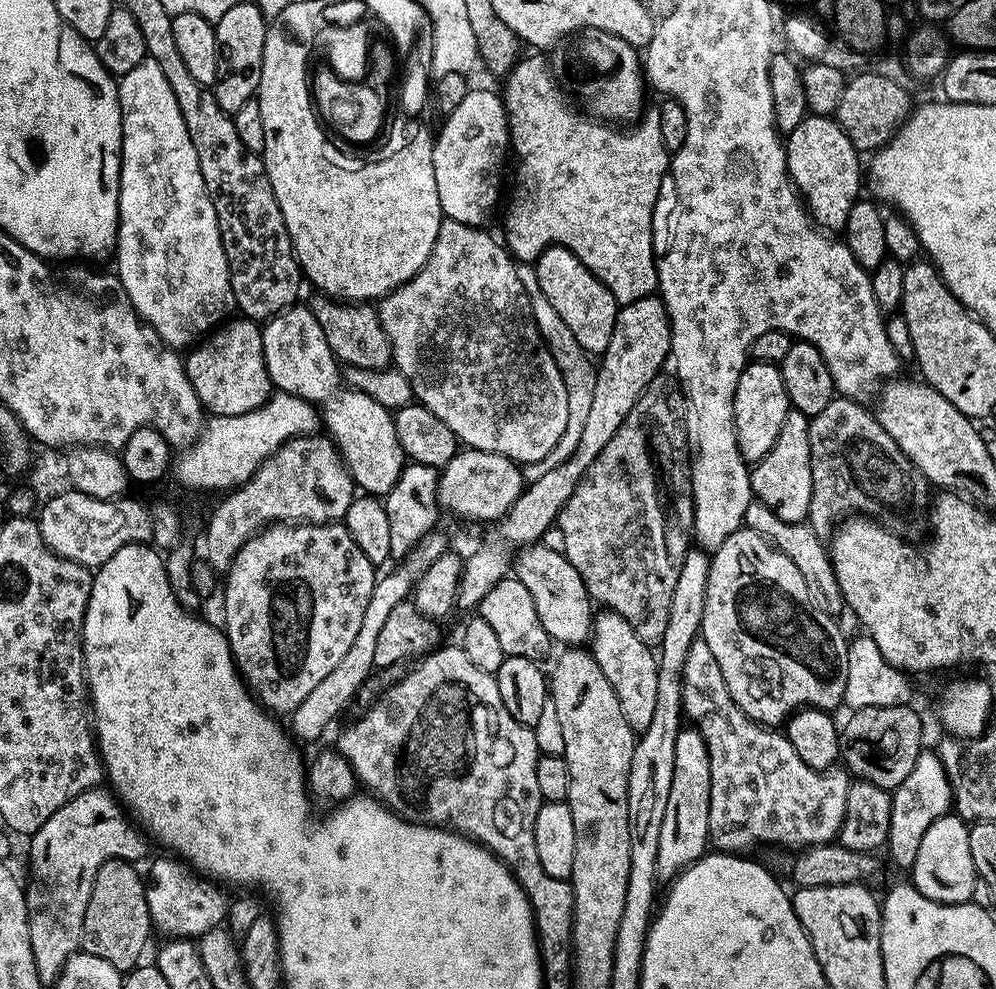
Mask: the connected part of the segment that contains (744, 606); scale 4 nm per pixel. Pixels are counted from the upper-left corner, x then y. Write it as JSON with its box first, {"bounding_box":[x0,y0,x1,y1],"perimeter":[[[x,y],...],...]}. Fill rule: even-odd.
{"bounding_box":[700,528,849,726],"perimeter":[[[749,528],[730,534],[718,550],[711,553],[706,606],[702,614],[700,636],[710,646],[726,678],[730,698],[752,720],[765,726],[780,726],[793,712],[805,708],[833,710],[844,703],[849,641],[840,633],[837,621],[825,614],[810,598],[798,566],[768,541]]]}

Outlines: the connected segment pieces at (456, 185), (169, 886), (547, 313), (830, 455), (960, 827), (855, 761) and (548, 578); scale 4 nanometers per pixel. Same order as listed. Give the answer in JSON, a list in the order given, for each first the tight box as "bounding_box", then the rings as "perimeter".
[{"bounding_box":[432,87,510,225],"perimeter":[[[473,87],[462,98],[458,110],[447,113],[440,137],[432,145],[434,182],[438,182],[438,202],[447,219],[463,224],[483,225],[500,196],[500,175],[504,159],[510,156],[508,115],[499,91]]]},{"bounding_box":[144,854,229,939],"perimeter":[[[162,854],[146,871],[144,897],[153,929],[161,937],[171,939],[198,938],[219,927],[227,917],[229,899],[215,881],[199,876],[177,857]]]},{"bounding_box":[516,262,597,481],"perimeter":[[[530,262],[519,263],[516,267],[516,273],[523,284],[523,288],[527,292],[528,300],[531,303],[532,317],[539,328],[540,337],[543,338],[544,344],[550,350],[551,357],[555,360],[555,365],[558,366],[559,373],[563,376],[563,382],[566,384],[567,392],[568,421],[566,422],[566,430],[562,434],[562,438],[558,438],[558,446],[554,446],[554,450],[549,456],[544,460],[538,461],[537,464],[527,465],[527,479],[533,481],[542,478],[542,474],[546,474],[546,470],[554,470],[554,466],[566,462],[574,454],[574,450],[577,449],[582,435],[582,429],[586,426],[586,417],[590,414],[591,403],[594,400],[597,365],[593,362],[589,353],[582,350],[582,346],[578,345],[578,340],[570,331],[570,326],[567,326],[566,322],[563,322],[546,294],[543,293],[542,286],[538,283],[535,265]]]},{"bounding_box":[808,395,930,538],"perimeter":[[[837,395],[822,414],[808,421],[812,471],[808,520],[820,530],[823,524],[835,525],[853,514],[863,514],[892,529],[897,536],[916,538],[912,536],[926,528],[930,485],[918,466],[902,454],[898,442],[882,430],[875,411],[867,412],[864,406],[861,401]]]},{"bounding_box":[910,814,978,904],"perimeter":[[[955,814],[938,818],[922,834],[922,842],[910,869],[910,883],[926,898],[939,904],[966,904],[971,901],[978,879],[970,854],[969,825]]]},{"bounding_box":[840,705,925,790],"perimeter":[[[909,705],[874,706],[849,715],[849,720],[842,724],[840,751],[843,763],[853,777],[869,780],[874,786],[889,790],[906,782],[906,774],[914,770],[914,762],[918,762],[925,747],[924,724],[913,708]]]},{"bounding_box":[514,542,594,646],"perimeter":[[[543,542],[529,544],[520,549],[514,561],[515,579],[530,590],[530,598],[534,598],[534,610],[538,610],[538,618],[542,626],[546,626],[546,634],[560,646],[584,646],[589,643],[594,619],[594,601],[588,595],[586,586],[570,566],[562,552],[547,548]]]}]

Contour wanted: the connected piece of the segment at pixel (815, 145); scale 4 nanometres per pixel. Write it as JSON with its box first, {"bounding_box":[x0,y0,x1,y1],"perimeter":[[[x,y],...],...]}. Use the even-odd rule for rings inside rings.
{"bounding_box":[787,116,861,230],"perimeter":[[[832,116],[804,117],[804,121],[787,133],[788,176],[796,185],[813,221],[824,230],[843,229],[850,210],[861,199],[861,153],[850,142]],[[836,228],[836,229],[832,229]]]}

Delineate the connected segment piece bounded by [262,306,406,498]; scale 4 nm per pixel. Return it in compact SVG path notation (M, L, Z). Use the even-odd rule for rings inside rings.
M300 307L288 308L263 325L262 346L266 358L266 370L272 379L272 387L315 404L322 417L323 427L328 427L327 435L339 448L340 457L344 459L344 465L348 467L348 472L352 475L352 483L361 493L383 498L390 490L394 490L394 486L400 481L400 472L406 463L404 451L398 442L393 413L383 408L378 402L374 402L374 398L370 398L367 391L357 390L342 382L341 365L326 342L326 334L322 334L322 326L318 326L318 318L314 318L311 307Z

